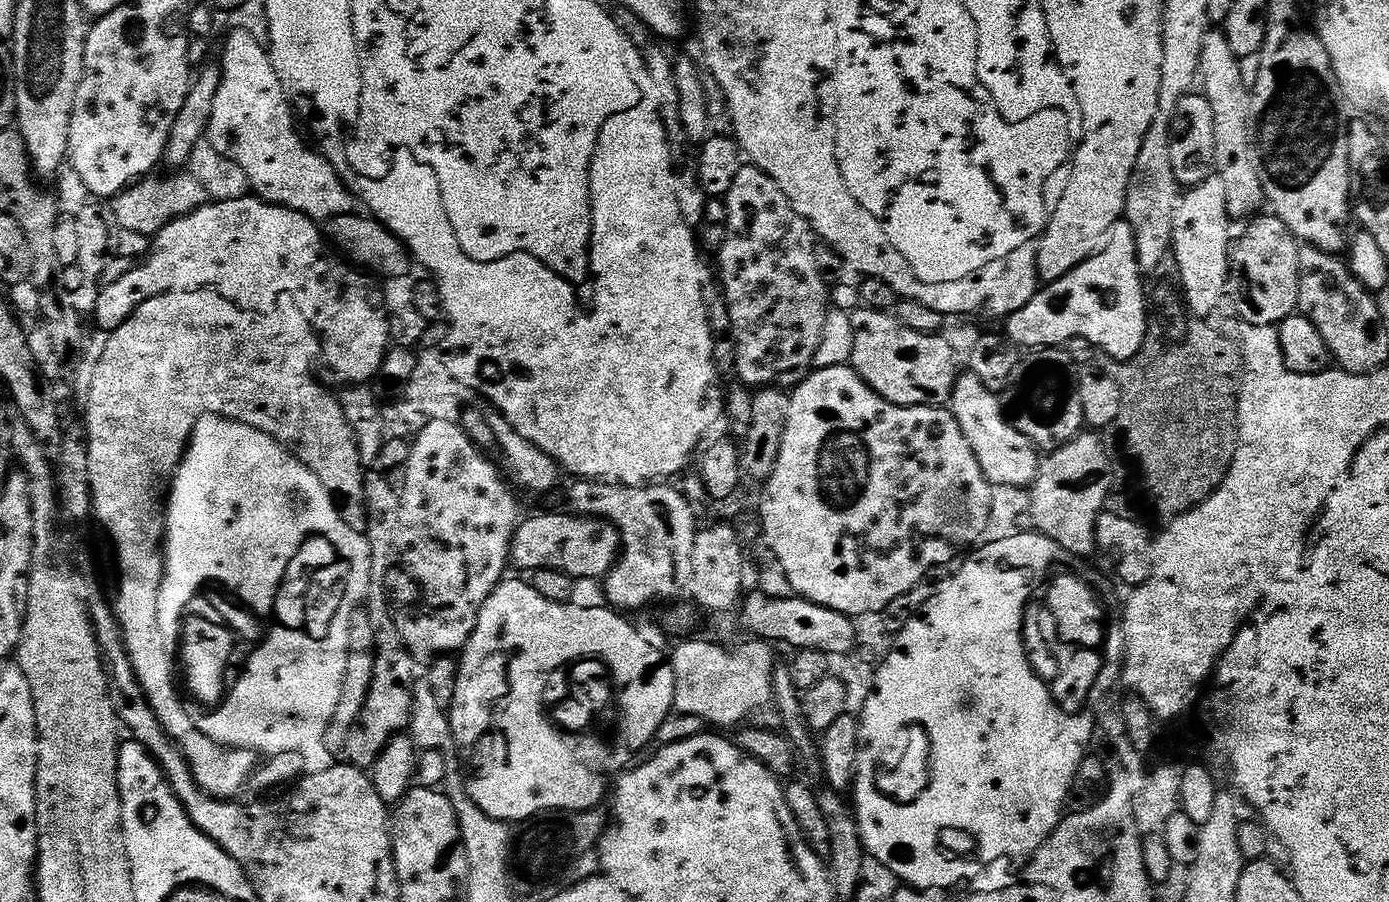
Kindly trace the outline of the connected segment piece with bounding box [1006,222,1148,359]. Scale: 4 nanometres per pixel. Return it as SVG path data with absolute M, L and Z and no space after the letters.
M1125 222L1113 224L1110 235L1103 244L1104 248L1097 247L1096 253L1093 251L1087 258L1081 259L1080 263L1075 268L1069 269L1064 276L1045 283L1018 311L1011 312L1006 317L1006 324L1008 324L1006 336L1013 345L1024 350L1039 350L1063 345L1063 340L1068 340L1071 336L1081 336L1088 346L1094 348L1104 345L1104 348L1115 353L1116 356L1125 356L1129 359L1137 354L1146 339L1144 331L1148 328L1148 316L1144 313L1146 289L1144 290L1140 285L1139 266L1141 265L1138 263L1136 242L1131 226Z

